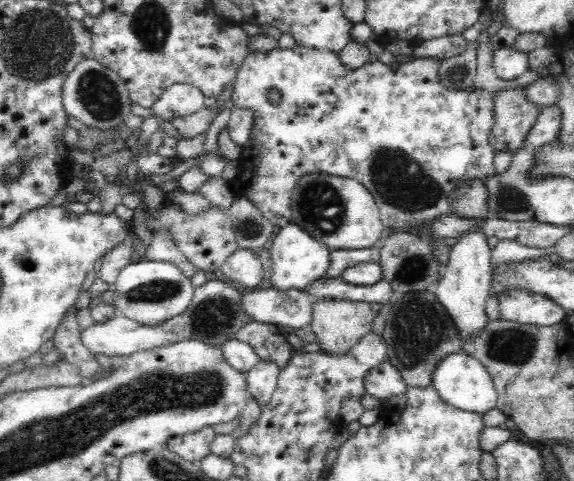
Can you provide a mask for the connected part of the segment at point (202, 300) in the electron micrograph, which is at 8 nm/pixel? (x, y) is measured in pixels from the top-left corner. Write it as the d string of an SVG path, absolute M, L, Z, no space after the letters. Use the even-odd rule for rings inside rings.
M213 276L201 286L195 286L188 307L176 317L170 317L156 325L145 326L117 313L104 323L93 323L82 330L81 338L90 353L104 353L110 357L119 355L123 358L136 351L146 351L153 347L178 343L180 340L200 340L208 346L222 345L235 338L239 331L251 322L241 304L242 296L231 282L220 276Z

